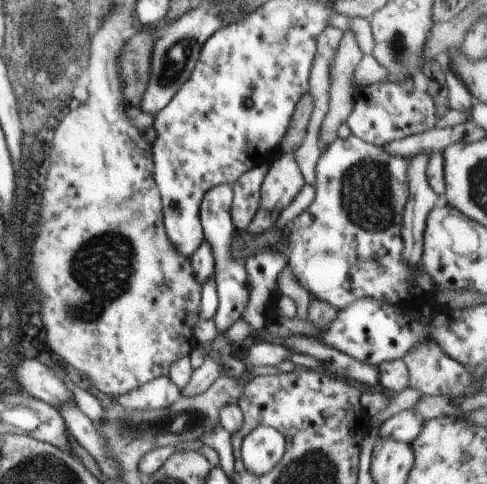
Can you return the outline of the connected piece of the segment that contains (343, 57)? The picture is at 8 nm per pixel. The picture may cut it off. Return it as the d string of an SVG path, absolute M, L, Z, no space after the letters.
M345 30L330 67L329 107L318 135L318 145L322 149L335 142L339 126L346 123L353 111L354 70L363 56L355 34Z

